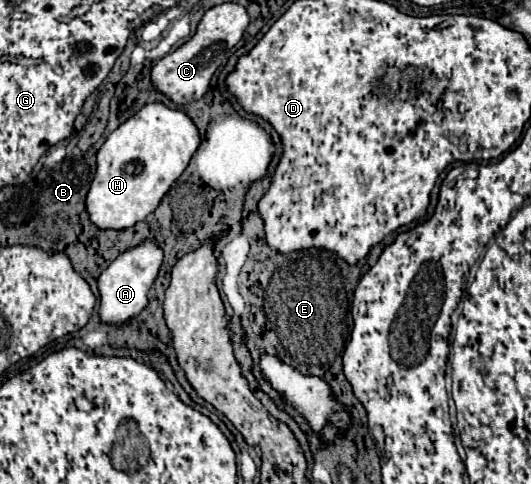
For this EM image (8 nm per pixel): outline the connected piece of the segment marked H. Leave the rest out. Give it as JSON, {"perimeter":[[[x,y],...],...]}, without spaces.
{"perimeter":[[[148,103],[136,111],[128,121],[124,121],[116,131],[108,135],[104,145],[98,149],[96,177],[90,185],[86,197],[86,209],[94,225],[100,229],[126,229],[138,221],[144,221],[172,187],[176,177],[180,177],[200,147],[200,133],[194,121],[180,109],[170,109],[164,103]]]}

